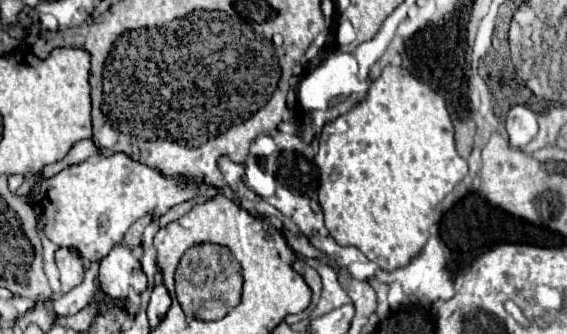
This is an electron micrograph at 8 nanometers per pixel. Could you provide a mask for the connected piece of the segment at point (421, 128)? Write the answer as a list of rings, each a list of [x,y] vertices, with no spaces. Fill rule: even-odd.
[[[386,65],[382,69],[382,75],[378,79],[374,79],[368,87],[366,99],[356,103],[348,113],[340,115],[338,119],[334,119],[332,123],[324,125],[320,139],[318,139],[318,153],[314,157],[314,163],[320,169],[320,205],[324,211],[324,219],[326,219],[326,227],[330,231],[330,235],[340,243],[340,245],[356,245],[370,261],[376,261],[380,265],[380,269],[384,271],[392,271],[396,267],[402,267],[410,261],[410,257],[414,257],[422,245],[426,243],[428,235],[430,235],[430,225],[434,221],[434,207],[462,181],[462,177],[468,173],[468,163],[456,153],[454,147],[454,127],[452,127],[452,119],[448,115],[448,107],[446,107],[446,99],[436,93],[432,87],[428,87],[424,81],[420,81],[418,77],[414,77],[412,73],[408,73],[404,67],[394,67],[394,65]]]

